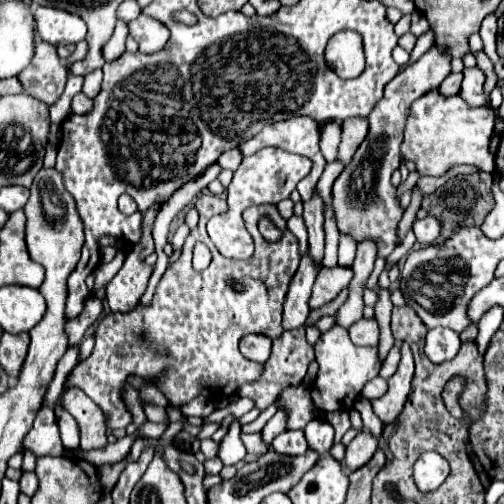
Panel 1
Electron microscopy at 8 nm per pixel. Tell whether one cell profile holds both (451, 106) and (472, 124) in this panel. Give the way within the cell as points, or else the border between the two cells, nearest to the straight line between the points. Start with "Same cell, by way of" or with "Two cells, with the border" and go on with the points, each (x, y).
Same cell, by way of (457, 121)

